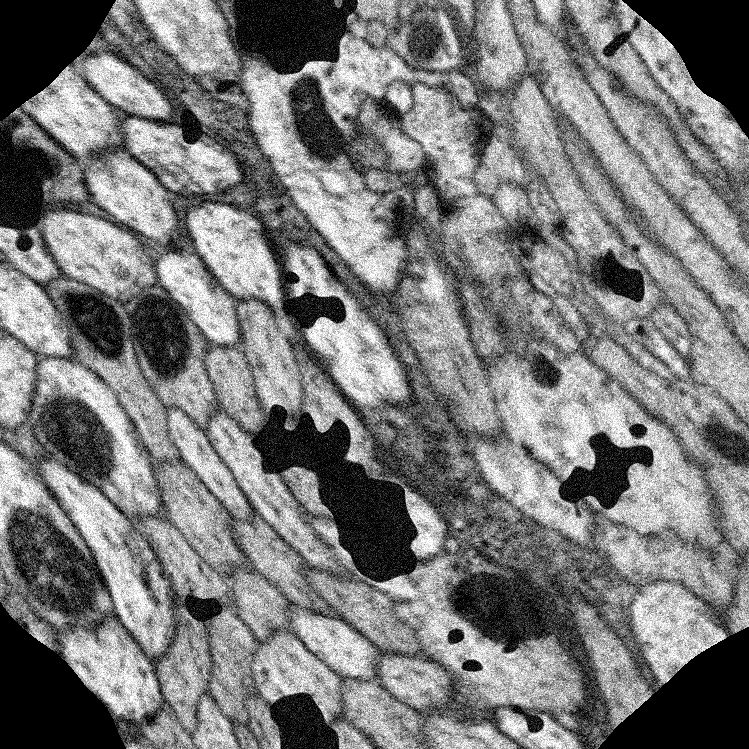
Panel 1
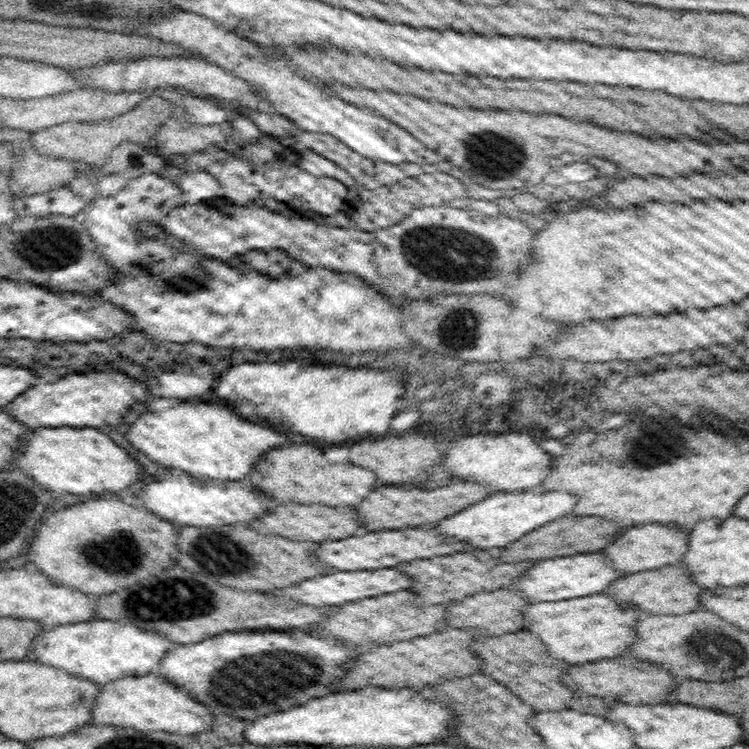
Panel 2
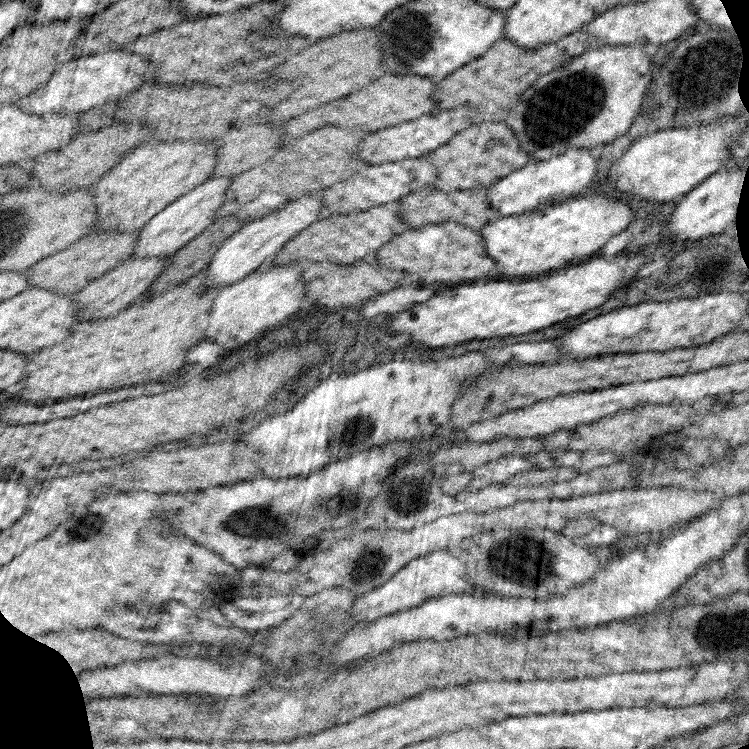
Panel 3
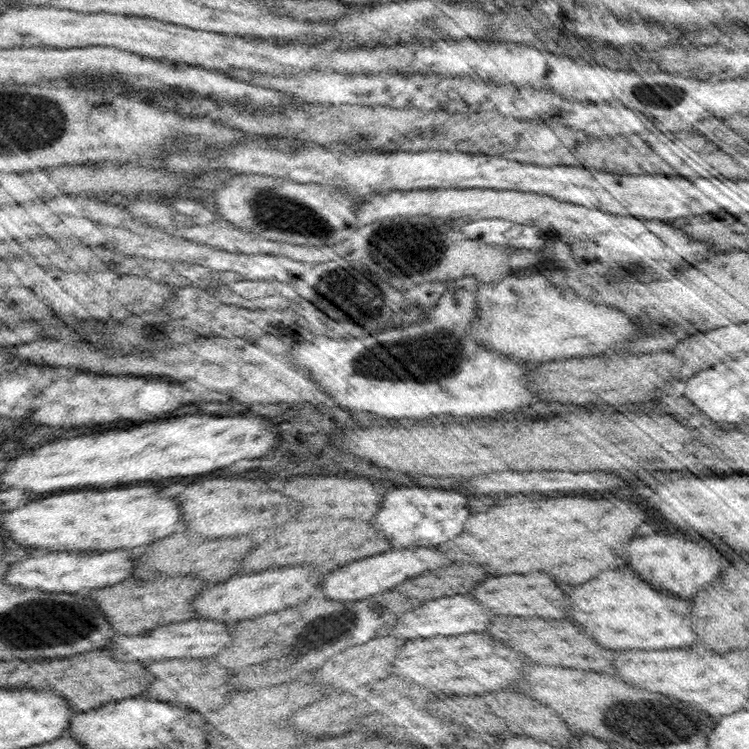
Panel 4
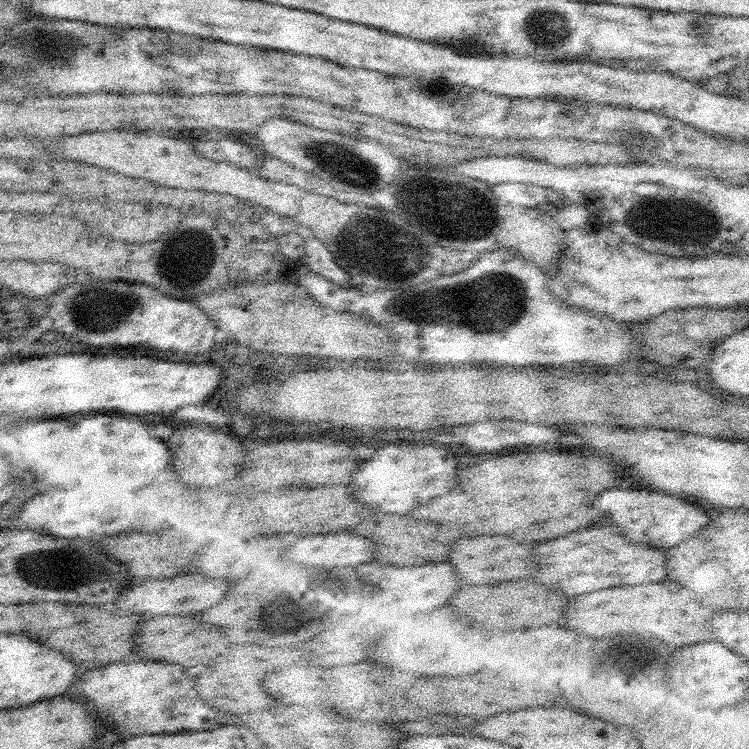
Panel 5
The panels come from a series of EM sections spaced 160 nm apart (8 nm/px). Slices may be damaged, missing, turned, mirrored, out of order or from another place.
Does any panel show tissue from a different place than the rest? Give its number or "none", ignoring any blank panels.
none

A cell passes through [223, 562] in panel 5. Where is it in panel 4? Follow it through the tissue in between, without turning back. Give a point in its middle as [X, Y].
[248, 596]

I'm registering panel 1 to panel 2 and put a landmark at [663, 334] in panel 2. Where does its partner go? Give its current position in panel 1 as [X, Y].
[579, 527]

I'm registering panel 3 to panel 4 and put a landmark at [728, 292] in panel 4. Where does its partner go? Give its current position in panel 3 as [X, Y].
[26, 591]

